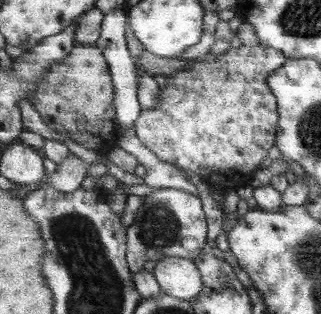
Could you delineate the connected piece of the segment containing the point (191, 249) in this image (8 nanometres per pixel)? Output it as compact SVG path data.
M165 188L153 190L143 196L143 206L135 222L128 228L128 263L133 274L143 272L149 260L156 262L169 256L195 259L207 246L207 216L201 198L183 189Z

